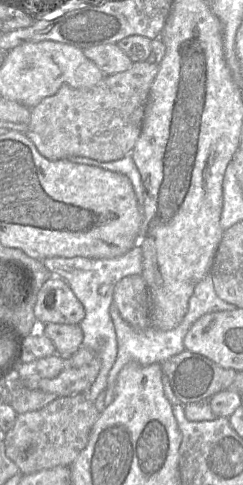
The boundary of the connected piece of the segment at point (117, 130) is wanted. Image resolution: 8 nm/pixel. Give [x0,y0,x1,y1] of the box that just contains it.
[25,61,158,162]

